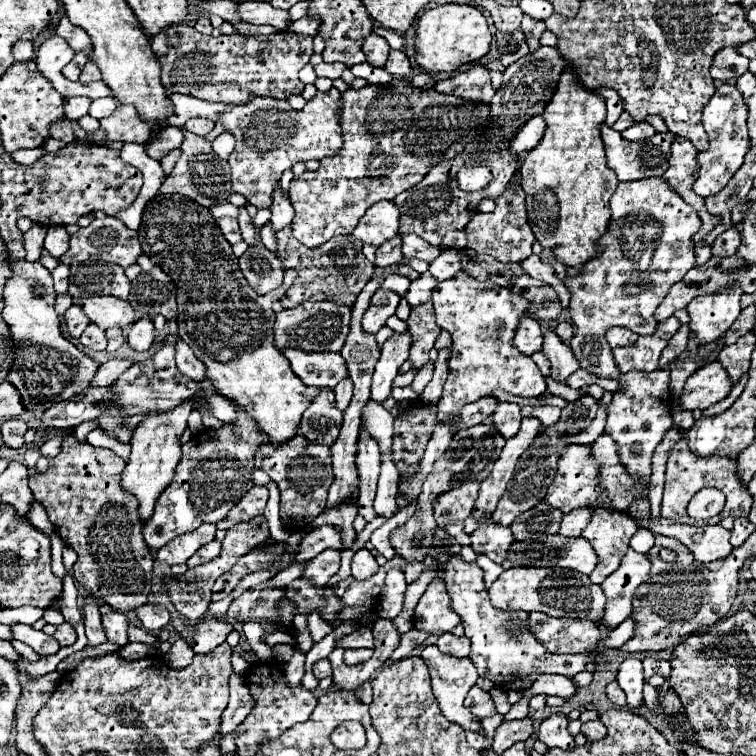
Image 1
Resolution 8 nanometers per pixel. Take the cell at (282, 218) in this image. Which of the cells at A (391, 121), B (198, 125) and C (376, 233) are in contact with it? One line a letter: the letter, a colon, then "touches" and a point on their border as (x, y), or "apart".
A: touches (291, 206)
B: apart
C: apart

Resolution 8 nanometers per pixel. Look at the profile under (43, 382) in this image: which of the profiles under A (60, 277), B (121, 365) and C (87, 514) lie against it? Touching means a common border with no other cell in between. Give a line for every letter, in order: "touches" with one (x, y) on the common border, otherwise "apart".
A: touches (52, 283)
B: touches (93, 375)
C: apart

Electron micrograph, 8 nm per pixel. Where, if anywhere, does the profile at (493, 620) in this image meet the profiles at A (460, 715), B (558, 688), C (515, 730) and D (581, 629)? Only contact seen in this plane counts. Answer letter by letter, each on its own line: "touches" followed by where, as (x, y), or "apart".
A: touches (474, 665)
B: touches (544, 673)
C: apart
D: touches (545, 647)

